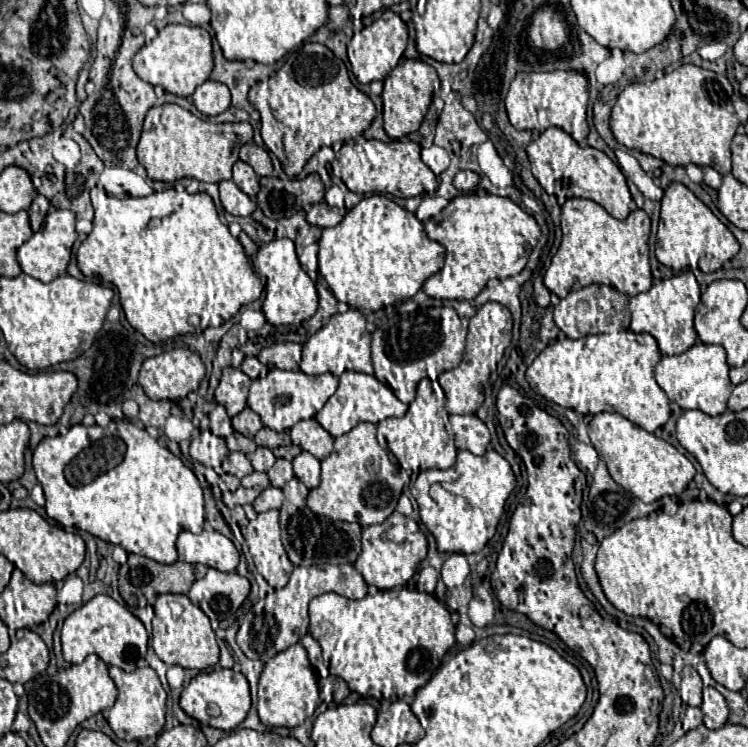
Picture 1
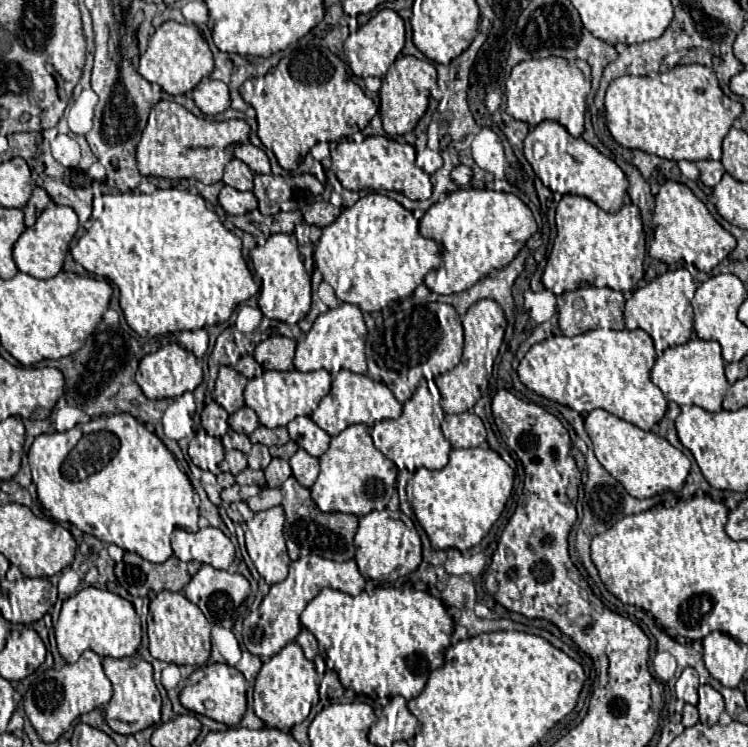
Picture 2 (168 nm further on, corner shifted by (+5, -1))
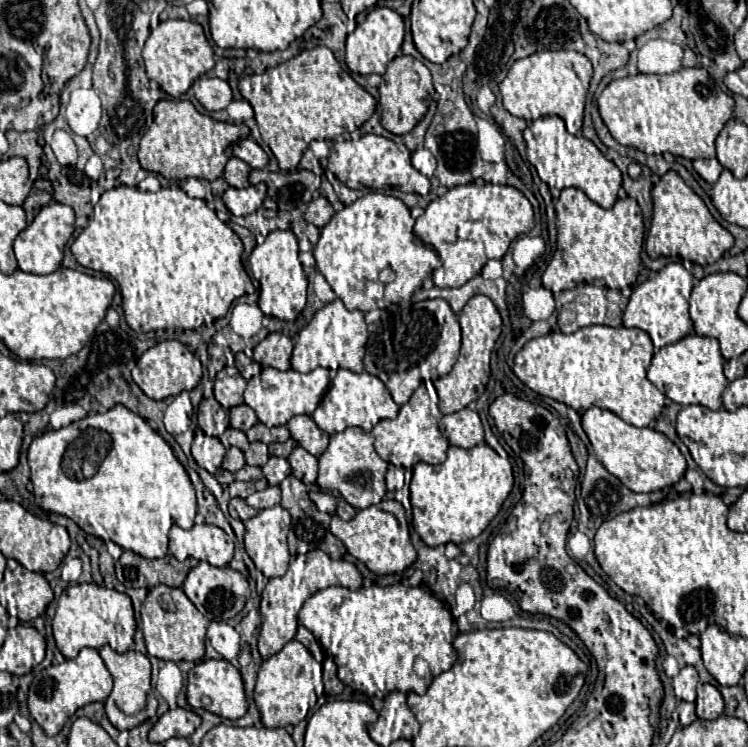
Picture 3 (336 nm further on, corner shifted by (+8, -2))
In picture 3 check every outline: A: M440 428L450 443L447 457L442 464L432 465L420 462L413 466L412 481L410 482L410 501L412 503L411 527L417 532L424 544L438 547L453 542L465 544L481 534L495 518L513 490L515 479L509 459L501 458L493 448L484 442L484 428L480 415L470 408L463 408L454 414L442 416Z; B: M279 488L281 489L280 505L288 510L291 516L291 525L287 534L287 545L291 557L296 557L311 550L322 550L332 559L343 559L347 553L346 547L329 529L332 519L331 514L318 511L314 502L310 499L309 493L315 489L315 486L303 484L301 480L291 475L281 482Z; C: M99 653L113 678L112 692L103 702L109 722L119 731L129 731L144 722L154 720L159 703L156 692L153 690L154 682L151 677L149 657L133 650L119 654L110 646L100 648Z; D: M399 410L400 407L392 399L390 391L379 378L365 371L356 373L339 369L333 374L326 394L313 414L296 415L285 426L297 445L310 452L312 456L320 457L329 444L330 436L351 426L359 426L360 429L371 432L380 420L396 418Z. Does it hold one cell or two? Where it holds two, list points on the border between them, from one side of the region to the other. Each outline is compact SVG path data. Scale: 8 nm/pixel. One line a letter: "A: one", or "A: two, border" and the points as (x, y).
A: two, border (483, 441), (467, 448), (450, 445)
B: one
C: one
D: two, border (311, 415), (313, 421), (329, 436)

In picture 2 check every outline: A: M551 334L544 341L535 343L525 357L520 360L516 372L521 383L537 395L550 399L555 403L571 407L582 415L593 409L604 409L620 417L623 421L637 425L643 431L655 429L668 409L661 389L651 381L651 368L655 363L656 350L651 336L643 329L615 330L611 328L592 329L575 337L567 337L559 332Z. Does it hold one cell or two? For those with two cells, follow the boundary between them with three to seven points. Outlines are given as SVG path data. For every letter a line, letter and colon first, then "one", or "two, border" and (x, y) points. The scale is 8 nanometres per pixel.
A: one

